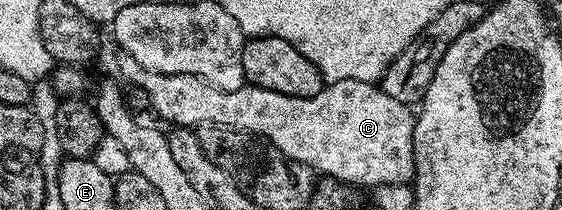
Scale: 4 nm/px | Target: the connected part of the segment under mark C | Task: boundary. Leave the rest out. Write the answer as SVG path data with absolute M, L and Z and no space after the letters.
M121 52L119 58L121 75L130 84L137 85L148 96L153 111L162 120L173 121L173 126L223 125L225 129L254 133L263 137L267 144L278 147L278 151L282 151L289 162L297 161L309 165L317 174L324 173L320 175L345 186L407 185L416 176L412 146L413 110L398 103L398 99L390 99L390 95L386 95L386 91L382 91L379 84L358 79L342 79L325 84L324 88L318 91L318 95L309 97L282 95L278 91L266 91L250 84L245 84L240 90L222 91L194 74L160 74L142 67L128 53Z

